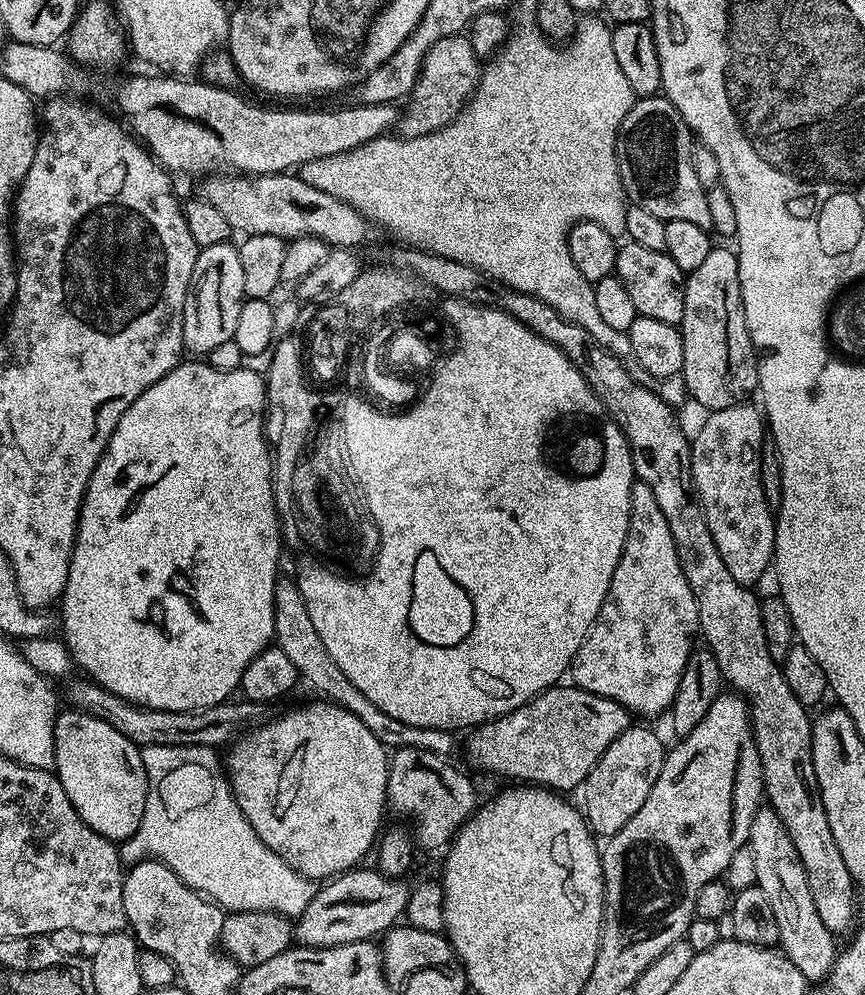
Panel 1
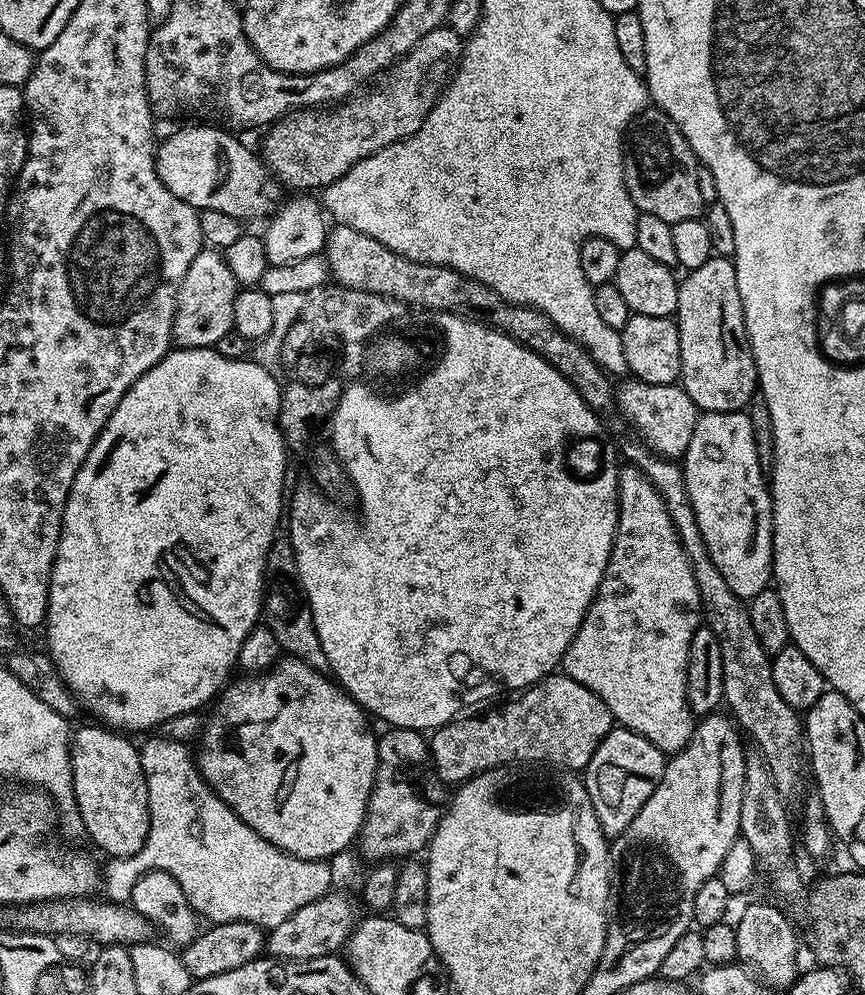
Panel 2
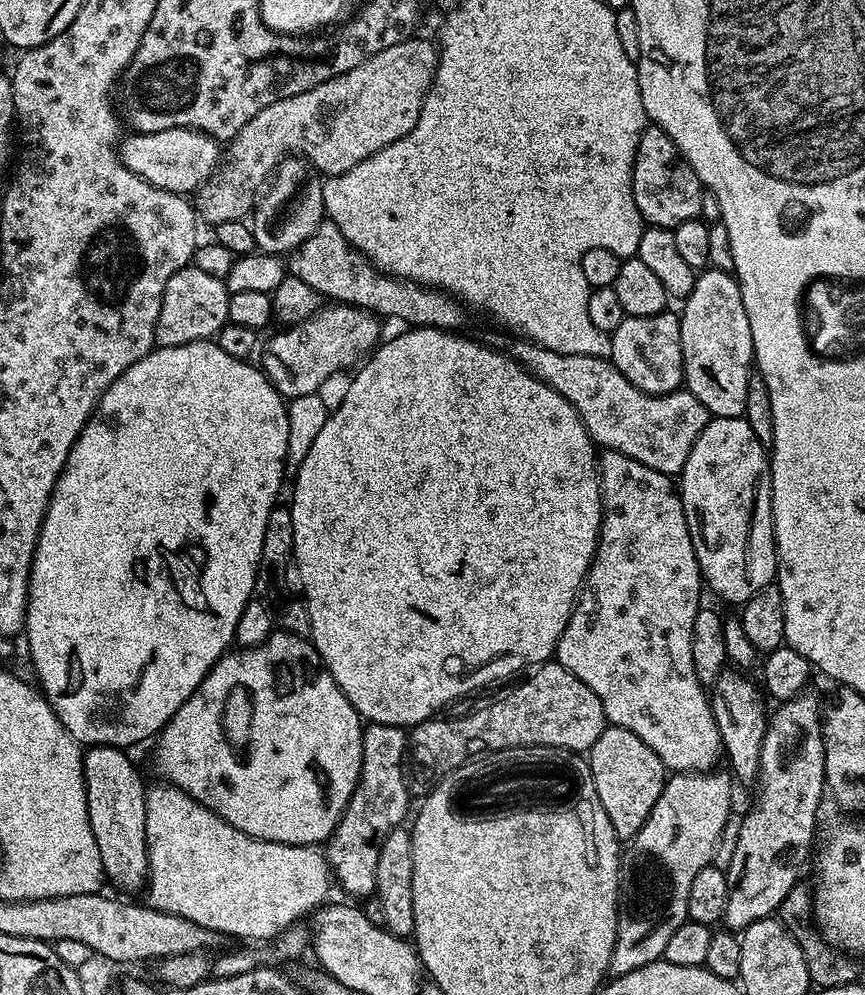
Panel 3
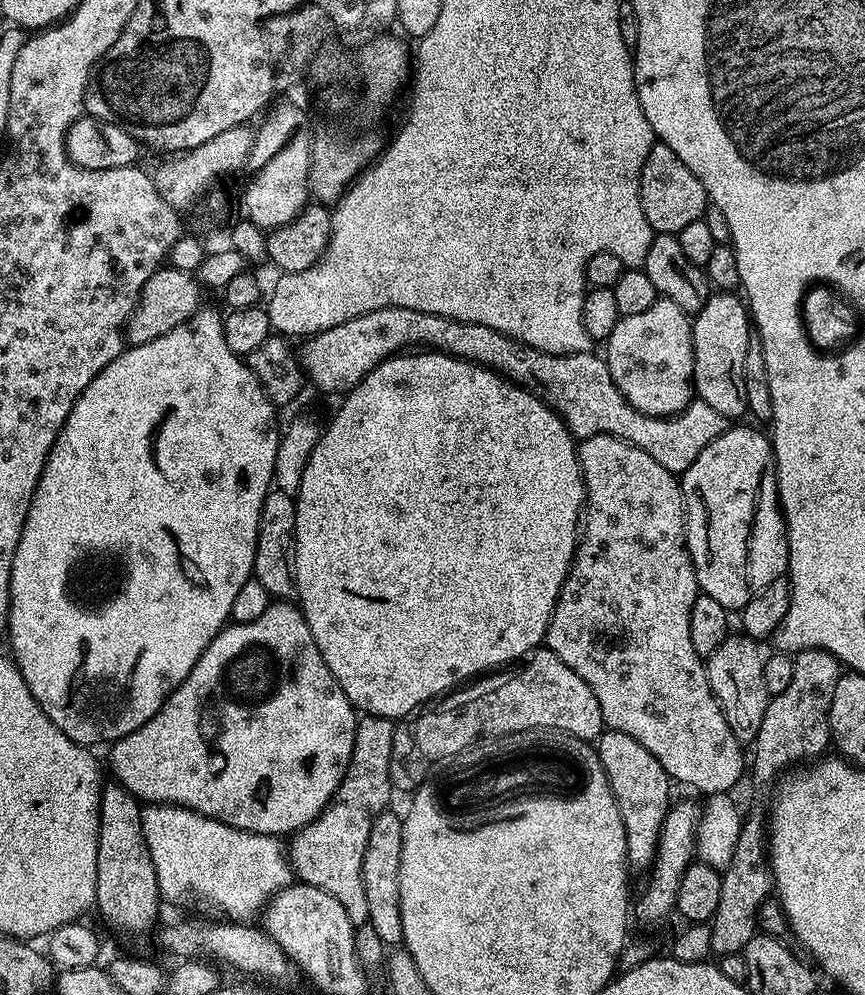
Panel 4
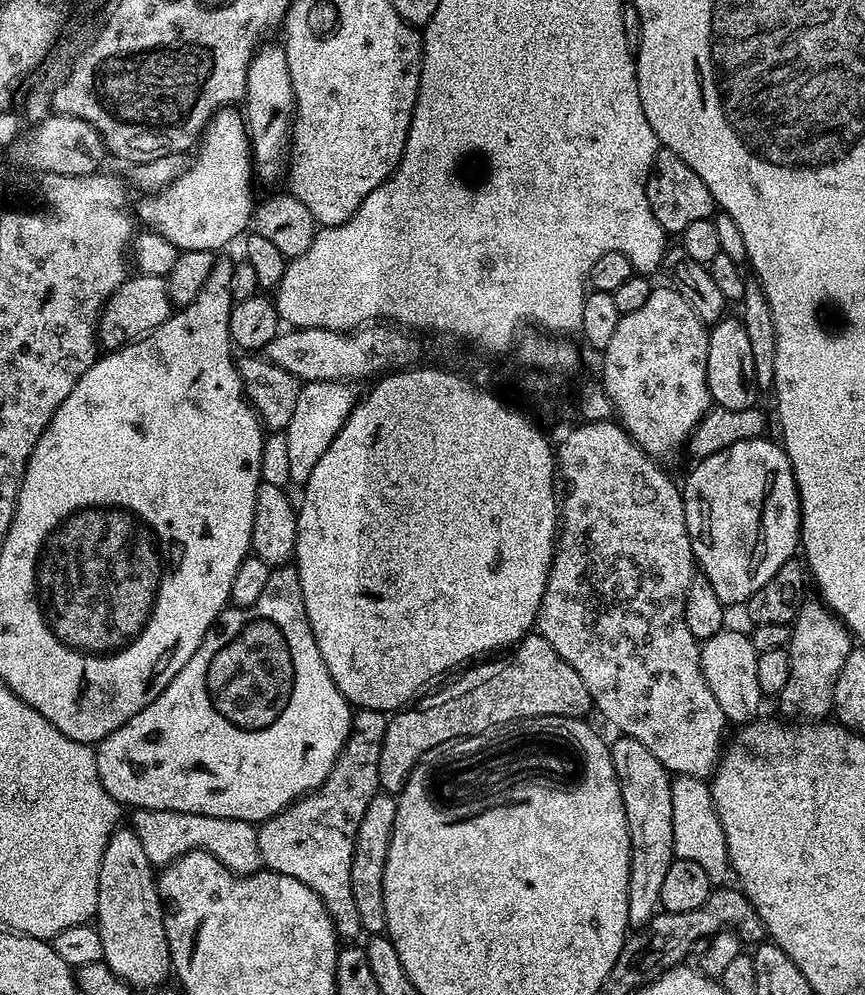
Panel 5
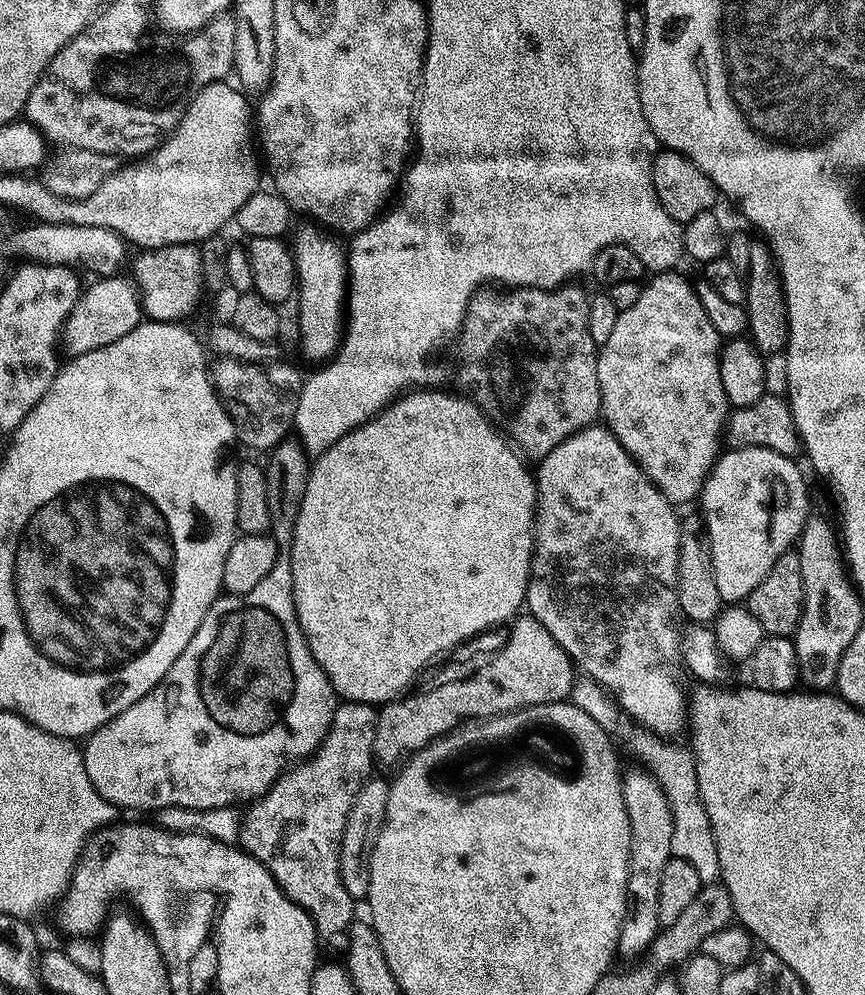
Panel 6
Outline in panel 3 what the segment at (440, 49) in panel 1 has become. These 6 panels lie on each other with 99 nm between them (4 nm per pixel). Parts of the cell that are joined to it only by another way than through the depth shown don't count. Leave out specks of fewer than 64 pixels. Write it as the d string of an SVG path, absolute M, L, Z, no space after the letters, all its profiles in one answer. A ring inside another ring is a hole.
M409 38L394 46L386 46L386 50L378 50L378 54L354 66L354 70L332 76L326 82L314 86L314 90L272 100L266 110L258 110L258 114L254 114L254 118L250 118L250 122L238 130L236 137L227 141L226 159L220 167L201 188L196 189L194 207L197 217L203 223L205 220L209 226L245 219L251 213L266 181L279 169L282 161L293 154L307 160L317 173L325 177L337 176L358 166L358 162L378 154L378 150L390 146L390 142L398 142L398 138L410 134L410 130L414 130L414 122L418 122L424 95L434 82L440 61L440 49L433 41L431 44L428 40L416 39Z

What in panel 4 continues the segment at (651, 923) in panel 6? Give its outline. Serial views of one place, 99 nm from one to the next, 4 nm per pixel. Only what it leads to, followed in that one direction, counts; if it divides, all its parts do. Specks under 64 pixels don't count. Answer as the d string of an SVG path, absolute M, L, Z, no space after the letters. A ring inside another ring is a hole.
M605 730L600 733L594 747L606 770L606 778L610 782L612 793L618 802L618 810L622 814L626 830L628 863L633 869L647 870L651 868L652 859L656 856L660 831L670 801L673 799L673 781L666 774L666 770L662 770L662 762L658 762L658 758L654 758L654 754L650 754L650 750L642 746L642 742L634 742L630 734Z

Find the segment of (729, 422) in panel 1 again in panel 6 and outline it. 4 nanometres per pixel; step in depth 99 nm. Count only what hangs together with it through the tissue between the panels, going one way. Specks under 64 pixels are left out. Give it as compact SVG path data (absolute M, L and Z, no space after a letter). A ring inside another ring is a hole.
M733 448L716 457L716 464L710 470L698 497L698 505L700 504L698 512L702 517L702 528L706 533L710 558L714 562L714 579L718 581L718 594L721 601L747 601L754 586L758 586L758 582L762 582L762 578L766 578L766 574L770 574L770 566L774 566L774 562L778 562L778 558L782 558L782 554L789 551L799 541L804 524L810 515L810 509L808 509L808 484L804 481L804 476L800 473L800 468L796 463L797 461L793 457L783 456L769 448Z

